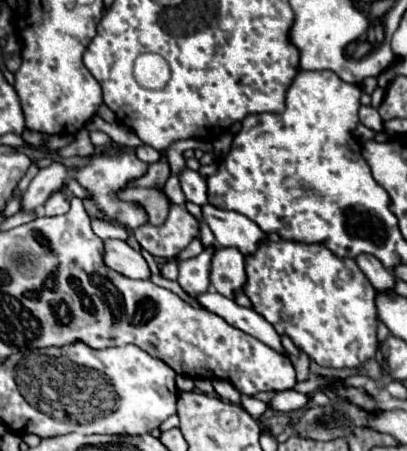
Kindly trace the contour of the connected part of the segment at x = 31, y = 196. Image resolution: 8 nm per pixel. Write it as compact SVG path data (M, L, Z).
M55 161L49 167L43 167L33 177L27 191L23 193L23 211L41 209L41 205L51 197L51 193L55 193L61 187L61 183L65 183L69 175L71 175L71 169L61 161Z

